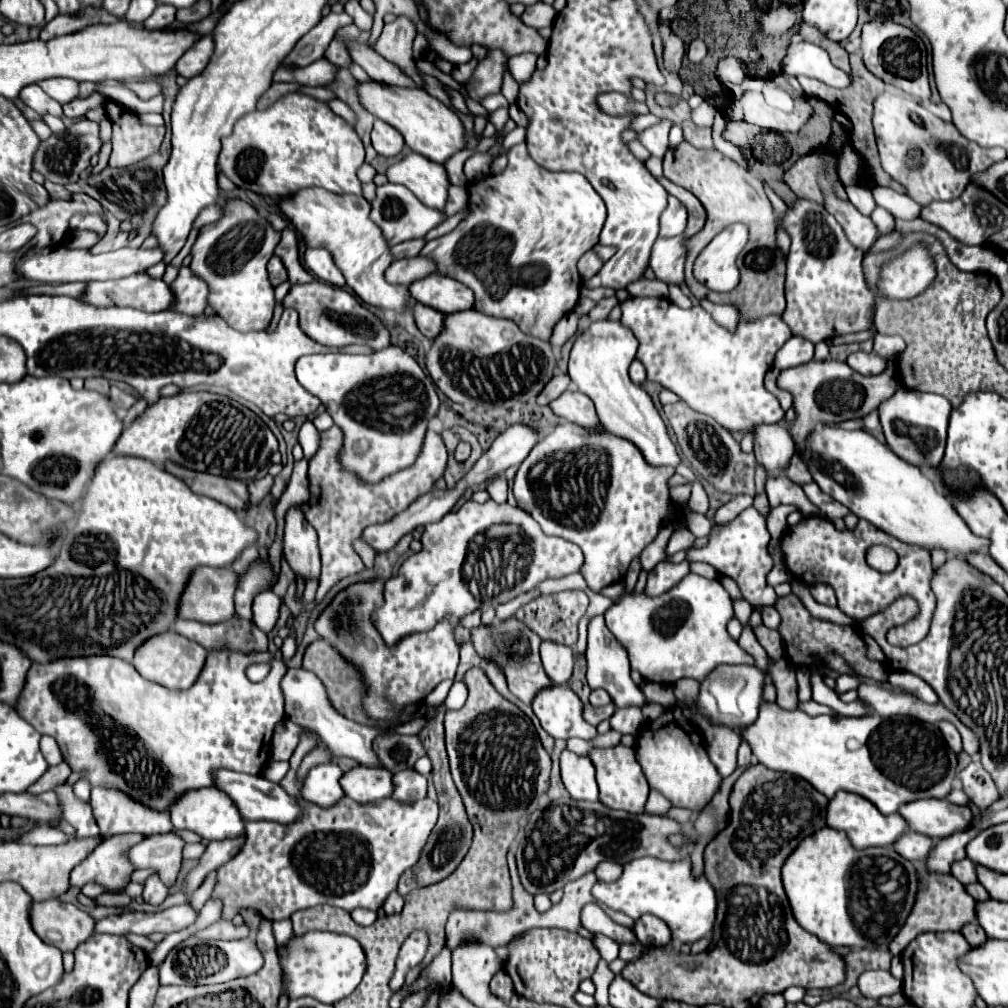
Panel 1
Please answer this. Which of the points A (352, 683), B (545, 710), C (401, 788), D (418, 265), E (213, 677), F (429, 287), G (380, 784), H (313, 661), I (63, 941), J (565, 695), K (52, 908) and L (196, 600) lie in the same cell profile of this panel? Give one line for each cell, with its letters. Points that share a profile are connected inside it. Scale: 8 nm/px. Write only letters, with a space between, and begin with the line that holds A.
A H
B J
C
D
E
F
G
I K
L

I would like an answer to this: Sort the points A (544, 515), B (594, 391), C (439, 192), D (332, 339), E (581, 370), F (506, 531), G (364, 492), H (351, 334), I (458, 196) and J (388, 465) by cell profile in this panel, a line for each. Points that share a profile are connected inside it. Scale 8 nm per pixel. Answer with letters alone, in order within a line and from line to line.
A
B E
C
D H
F
G
I
J

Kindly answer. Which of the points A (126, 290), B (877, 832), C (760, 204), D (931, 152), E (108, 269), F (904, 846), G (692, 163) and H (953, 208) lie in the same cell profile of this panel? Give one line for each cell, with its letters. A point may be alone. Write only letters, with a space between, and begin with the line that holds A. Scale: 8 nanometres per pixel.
A
B
C G
D
E
F
H

